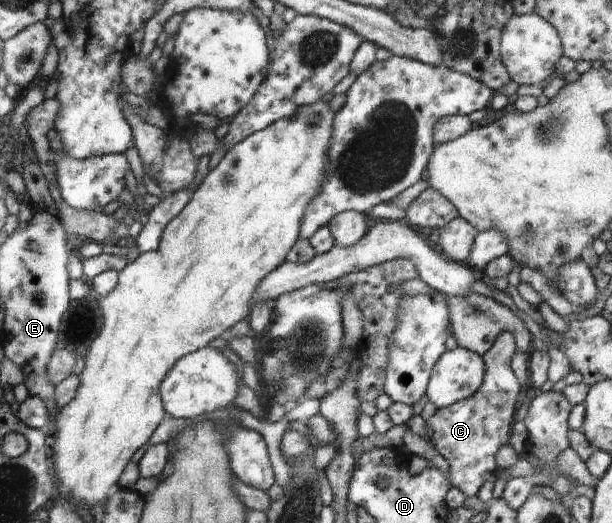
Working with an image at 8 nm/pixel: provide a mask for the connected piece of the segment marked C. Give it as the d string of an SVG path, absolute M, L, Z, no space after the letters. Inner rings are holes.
M503 330L482 357L485 373L481 387L470 398L438 409L425 422L425 428L429 428L428 442L449 464L450 486L457 488L466 498L476 496L485 481L495 477L495 454L501 446L508 445L521 393L521 385L511 369L515 352L518 350L513 334Z

